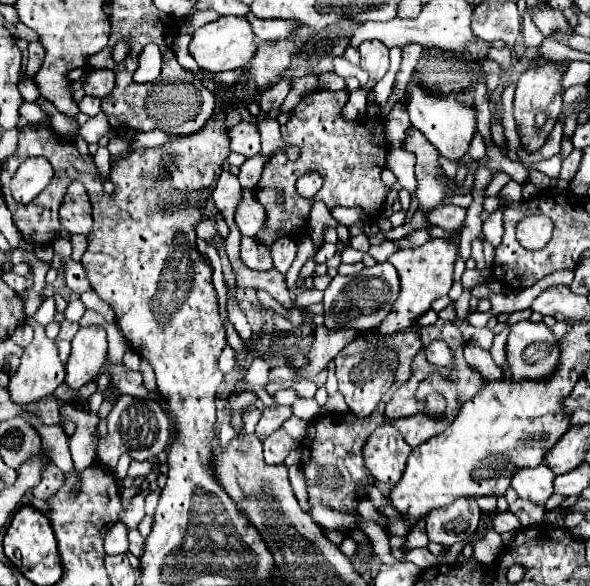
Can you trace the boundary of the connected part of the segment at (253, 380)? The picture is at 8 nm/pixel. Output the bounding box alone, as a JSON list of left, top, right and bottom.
[243,357,278,408]

